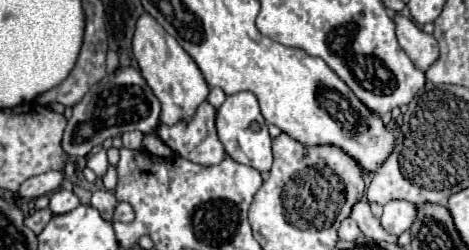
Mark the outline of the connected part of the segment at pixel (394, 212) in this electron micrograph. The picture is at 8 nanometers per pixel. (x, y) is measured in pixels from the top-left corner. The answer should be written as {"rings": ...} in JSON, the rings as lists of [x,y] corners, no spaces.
{"rings":[[[391,200],[383,208],[381,224],[389,234],[403,234],[417,218],[417,206],[405,200]]]}

